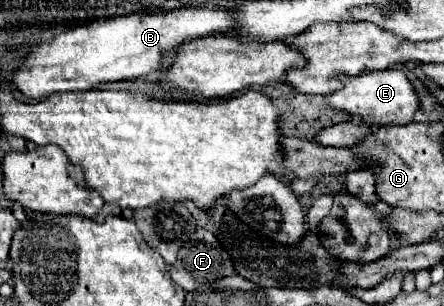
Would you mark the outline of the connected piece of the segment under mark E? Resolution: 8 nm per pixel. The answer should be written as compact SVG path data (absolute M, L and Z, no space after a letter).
M388 69L366 75L340 75L340 81L344 83L344 89L330 93L326 105L350 115L360 115L368 125L408 125L414 121L414 113L420 109L418 93L402 71Z

